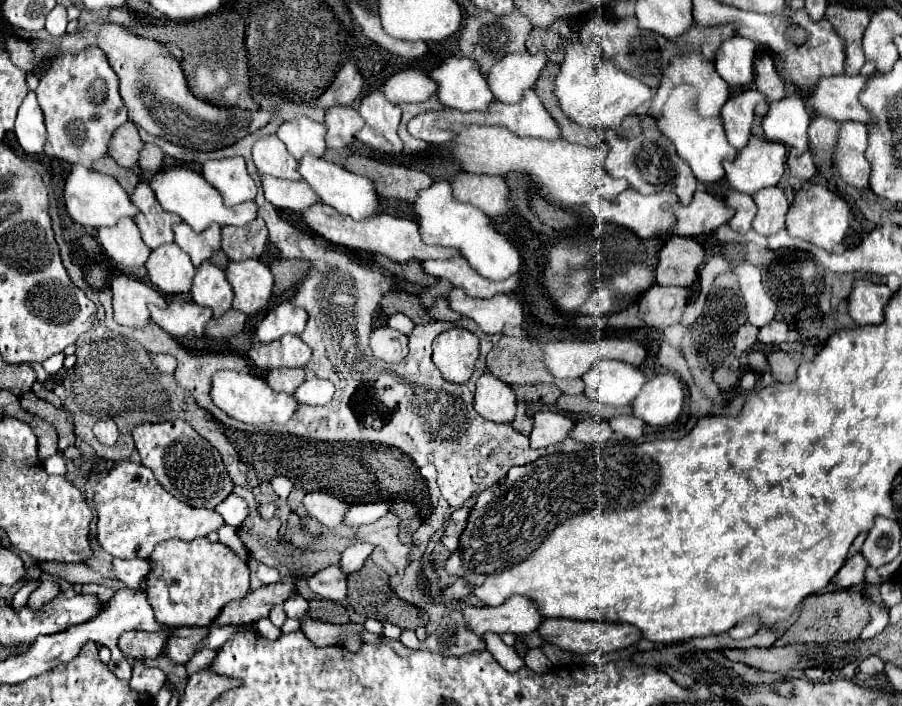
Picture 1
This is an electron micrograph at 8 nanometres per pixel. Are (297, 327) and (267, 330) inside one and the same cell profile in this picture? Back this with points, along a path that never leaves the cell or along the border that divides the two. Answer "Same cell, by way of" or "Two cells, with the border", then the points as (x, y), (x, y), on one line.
Same cell, by way of (282, 330)

